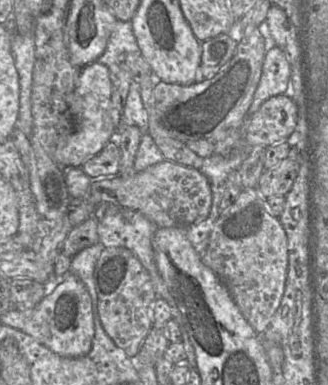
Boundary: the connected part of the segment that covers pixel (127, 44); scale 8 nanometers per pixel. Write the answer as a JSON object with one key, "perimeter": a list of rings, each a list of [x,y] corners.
{"perimeter":[[[117,20],[108,39],[105,51],[96,62],[107,66],[111,73],[118,72],[121,64],[118,56],[129,53],[141,54],[133,33],[132,24],[130,21]]]}

